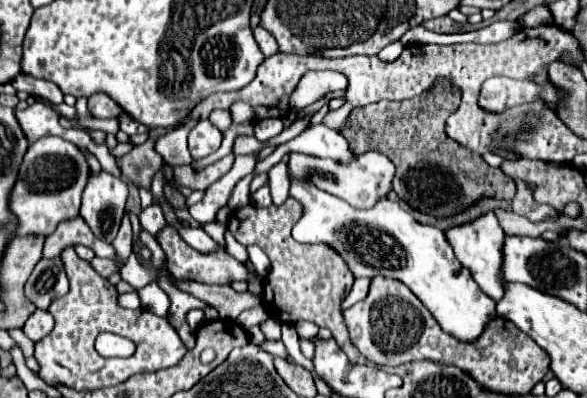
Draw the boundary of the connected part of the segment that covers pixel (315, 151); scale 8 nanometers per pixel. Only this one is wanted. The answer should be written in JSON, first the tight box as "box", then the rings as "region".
{"box":[277,124,353,164],"region":[[[315,124],[307,130],[303,130],[297,138],[289,140],[287,144],[281,144],[277,148],[281,154],[285,152],[301,152],[301,154],[307,154],[307,156],[321,156],[321,158],[329,158],[329,160],[337,160],[339,164],[349,164],[349,160],[353,160],[353,150],[349,148],[347,140],[323,126],[323,124]]]}

